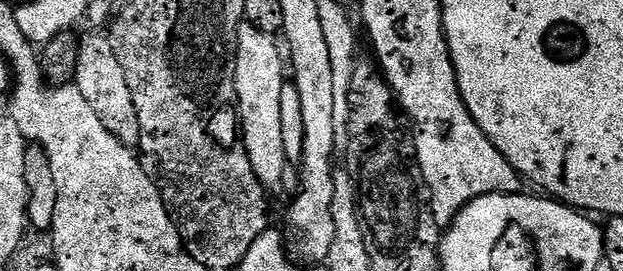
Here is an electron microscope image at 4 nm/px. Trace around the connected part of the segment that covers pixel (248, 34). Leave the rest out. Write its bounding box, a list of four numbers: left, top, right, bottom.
[237,24,287,188]

